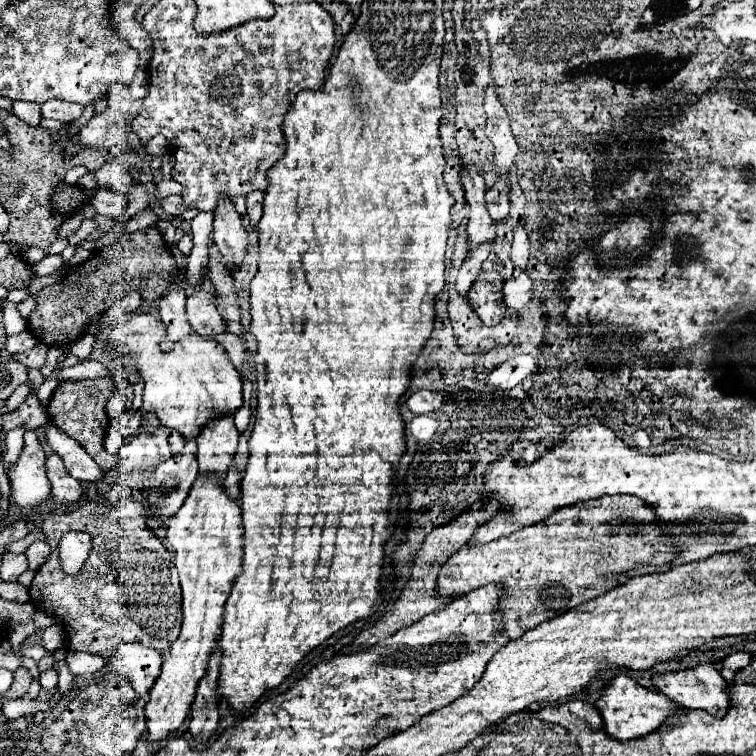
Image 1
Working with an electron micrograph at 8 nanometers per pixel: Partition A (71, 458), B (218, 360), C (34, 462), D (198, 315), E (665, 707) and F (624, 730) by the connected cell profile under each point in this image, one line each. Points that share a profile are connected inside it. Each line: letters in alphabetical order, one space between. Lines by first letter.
A
B
C
D
E F

